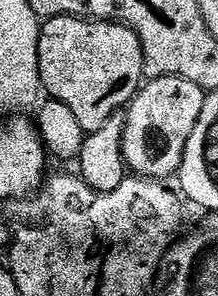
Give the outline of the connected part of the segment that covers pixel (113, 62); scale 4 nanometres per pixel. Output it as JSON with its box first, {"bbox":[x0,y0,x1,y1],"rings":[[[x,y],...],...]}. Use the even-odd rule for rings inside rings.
{"bbox":[39,16,144,133],"rings":[[[58,16],[42,21],[39,29],[39,83],[42,91],[52,100],[65,102],[87,133],[101,130],[115,112],[126,109],[138,95],[144,80],[141,42],[131,28],[110,20],[83,20],[79,16]]]}

